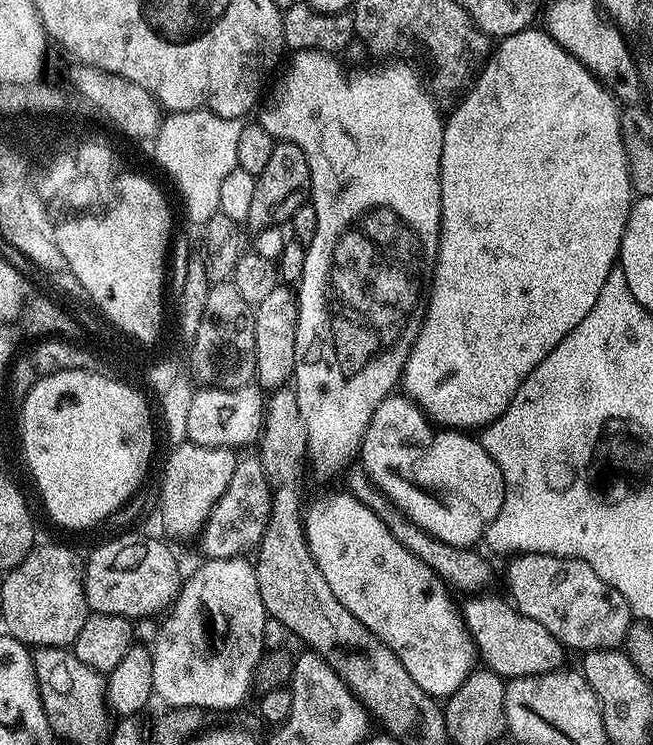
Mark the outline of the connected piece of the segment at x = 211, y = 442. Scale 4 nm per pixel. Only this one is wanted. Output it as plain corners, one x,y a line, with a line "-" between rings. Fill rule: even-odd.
256,386
235,388
234,390
201,387
199,390
193,391
190,410
187,411
187,439
198,446
231,448
233,450
241,450
240,448
246,447
247,444
255,445
260,439
260,433
264,430
265,405
265,393

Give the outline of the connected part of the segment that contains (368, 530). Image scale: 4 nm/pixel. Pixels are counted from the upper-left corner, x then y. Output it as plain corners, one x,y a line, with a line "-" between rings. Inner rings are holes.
344,492
337,496
324,496
309,508
307,505
303,517
304,536
318,570
322,570
326,582
330,582
334,598
338,598
346,610
353,612
400,659
402,666
406,666
406,674
410,674
426,694
437,698
452,696
477,667
478,653
464,624
461,609
452,601
449,585
394,538
374,510

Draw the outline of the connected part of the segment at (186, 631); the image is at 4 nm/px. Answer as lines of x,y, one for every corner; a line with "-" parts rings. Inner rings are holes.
233,558
230,560
209,560
203,561
204,565
196,572
196,580
200,583
200,588
192,588
181,591
171,605
170,611
167,613
168,621
165,624
161,623
156,629
154,643
151,645
152,665
154,666
154,686
152,691
155,699
158,701
165,700
168,708
176,707
194,707
199,706
207,710
213,708
236,708
248,696
248,691
251,693
254,688
254,677
256,667
261,656
266,651
264,645
264,620
266,621
266,613
262,606
262,594
258,594
258,578
256,577
255,567
251,563
247,564
247,559

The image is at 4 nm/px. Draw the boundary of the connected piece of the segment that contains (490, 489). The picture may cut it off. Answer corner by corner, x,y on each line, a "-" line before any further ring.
403,394
390,395
374,410
374,418
366,426
359,463
364,463
362,468
367,477
410,522
450,546
472,548
483,541
485,528
494,522
498,510
502,510
502,470
498,470
498,462
490,458
475,435
464,430
440,430
435,436
432,431
433,425
415,402

